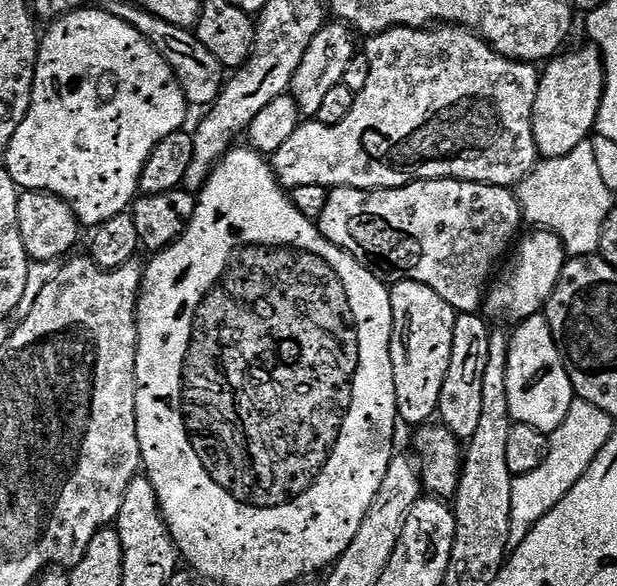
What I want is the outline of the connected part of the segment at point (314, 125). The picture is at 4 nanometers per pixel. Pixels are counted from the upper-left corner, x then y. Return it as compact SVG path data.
M440 24L438 27L425 29L397 27L368 36L366 41L365 52L371 64L369 83L365 83L363 90L356 93L353 111L349 111L349 115L345 115L345 119L341 119L341 123L336 125L323 125L314 119L304 120L297 127L297 131L293 131L290 139L281 146L281 151L270 154L271 167L275 170L275 176L279 178L279 184L284 190L292 191L295 188L318 184L328 190L396 189L414 181L446 181L448 179L476 181L482 185L514 187L532 173L540 160L537 143L533 137L533 103L537 99L540 70L534 64L503 57L479 34L463 28L462 25Z

